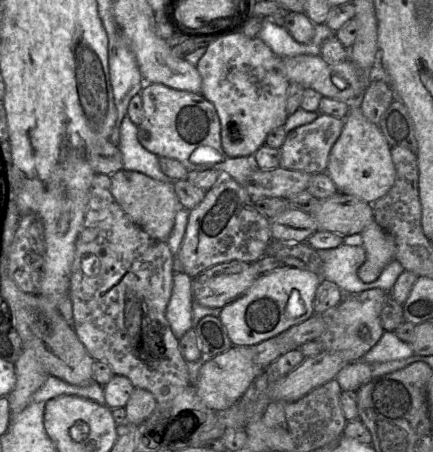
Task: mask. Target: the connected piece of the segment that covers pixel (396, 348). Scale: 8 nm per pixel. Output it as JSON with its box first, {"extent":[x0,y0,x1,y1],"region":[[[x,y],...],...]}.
{"extent":[361,331,412,363],"region":[[[384,331],[380,340],[364,355],[361,361],[381,363],[412,356],[411,344],[400,340],[394,331]]]}

